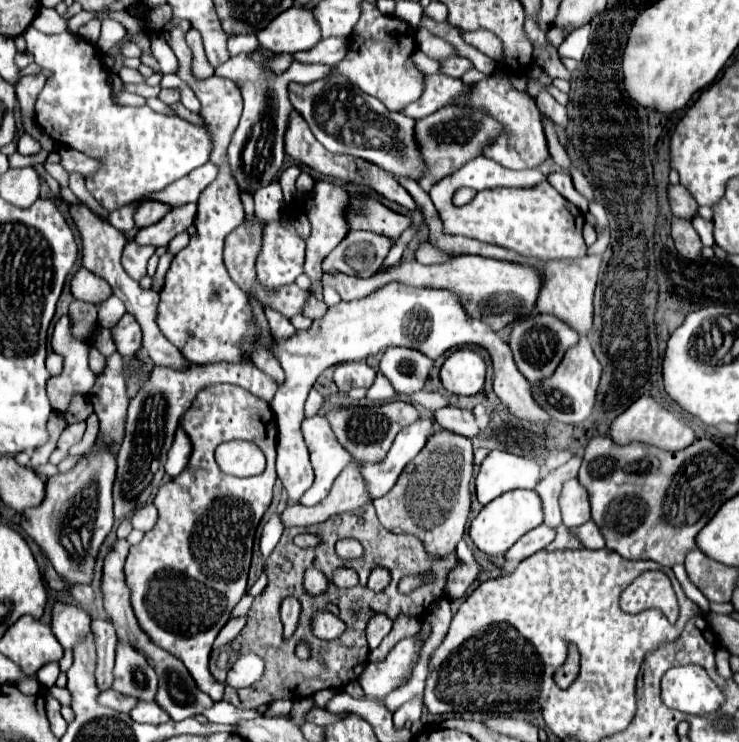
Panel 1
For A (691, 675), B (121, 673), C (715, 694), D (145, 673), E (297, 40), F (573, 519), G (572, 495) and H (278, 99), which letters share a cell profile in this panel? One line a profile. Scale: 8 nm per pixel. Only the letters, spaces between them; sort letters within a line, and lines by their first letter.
A C
B D
E
F G
H

